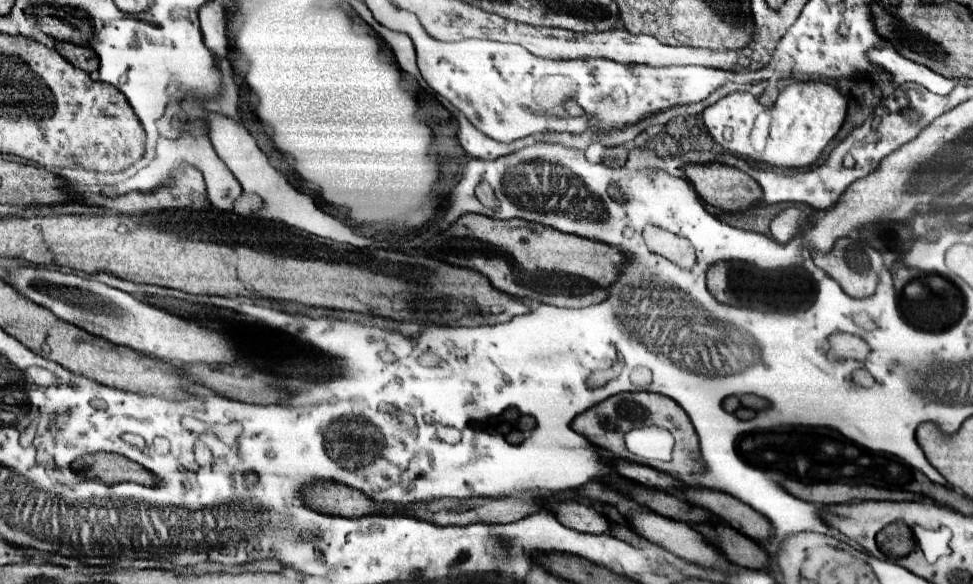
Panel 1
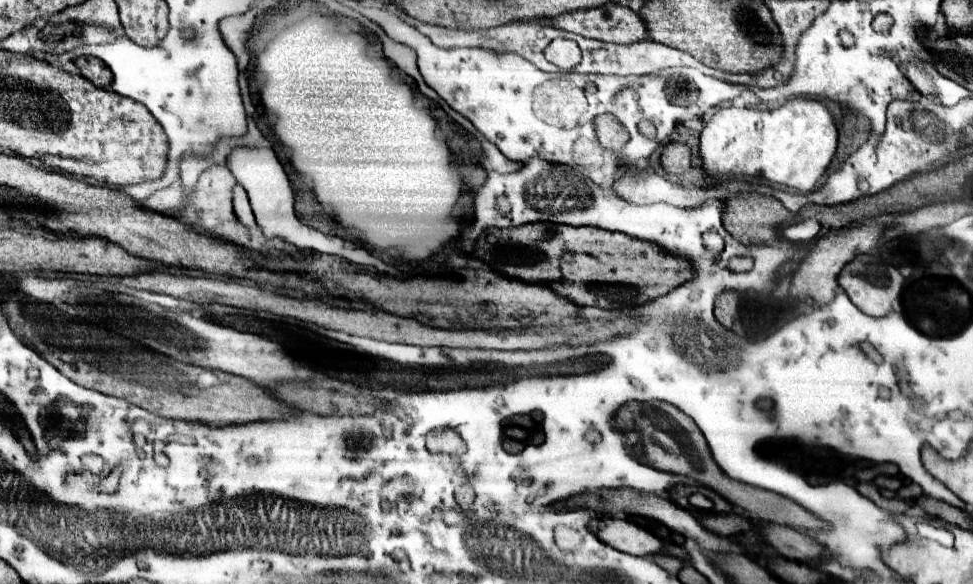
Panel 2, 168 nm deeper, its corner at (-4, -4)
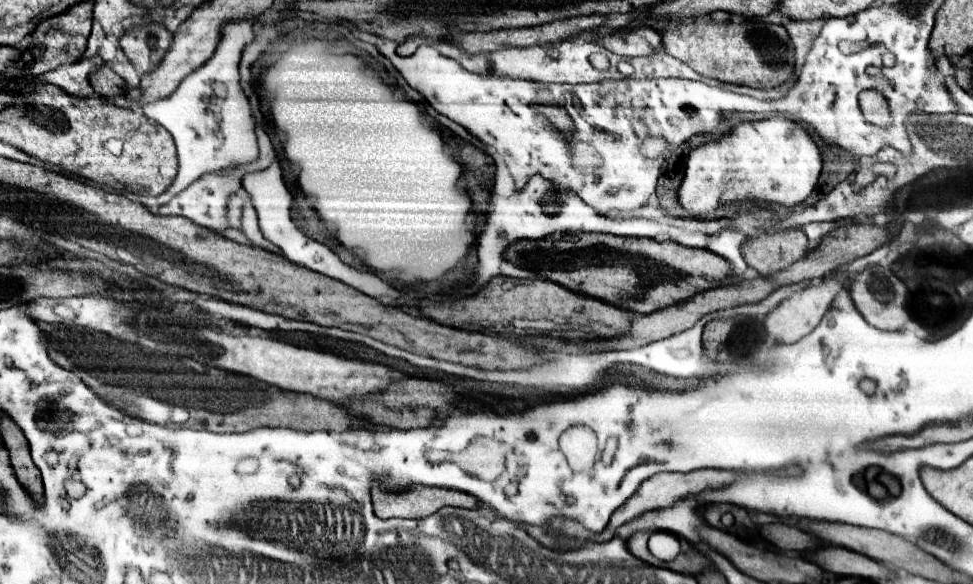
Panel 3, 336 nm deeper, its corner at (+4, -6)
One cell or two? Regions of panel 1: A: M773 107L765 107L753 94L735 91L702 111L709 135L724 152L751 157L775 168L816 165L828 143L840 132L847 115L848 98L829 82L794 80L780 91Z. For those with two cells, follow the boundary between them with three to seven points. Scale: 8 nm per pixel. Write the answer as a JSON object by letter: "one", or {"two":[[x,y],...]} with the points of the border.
{"A":"one"}

